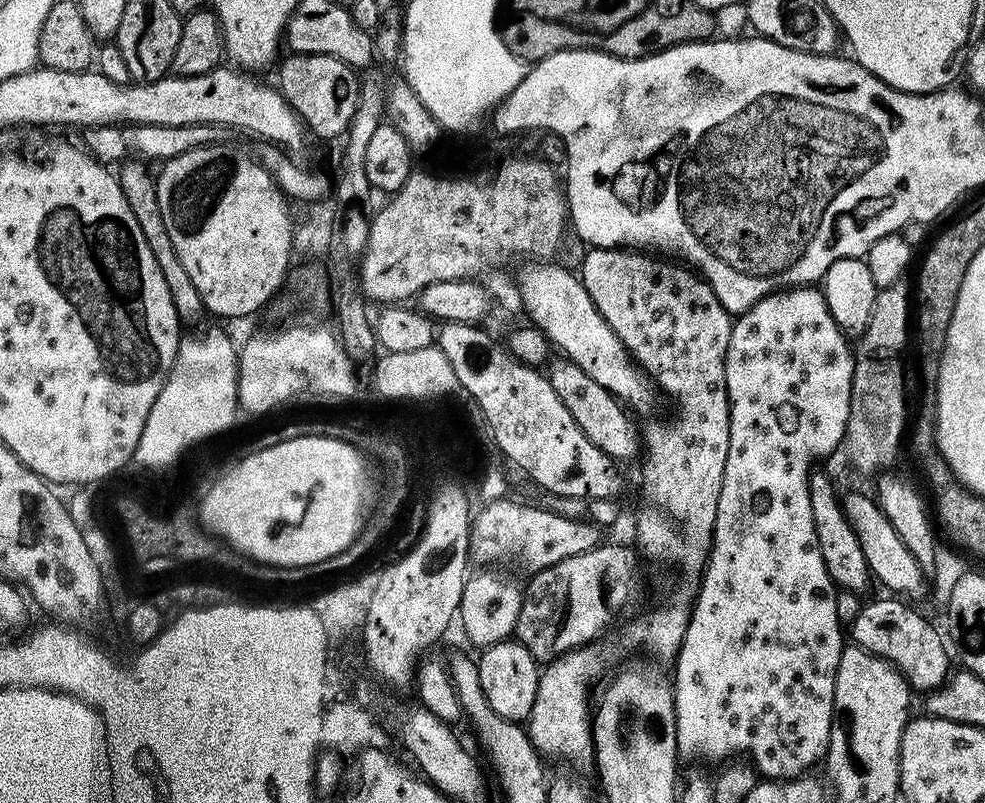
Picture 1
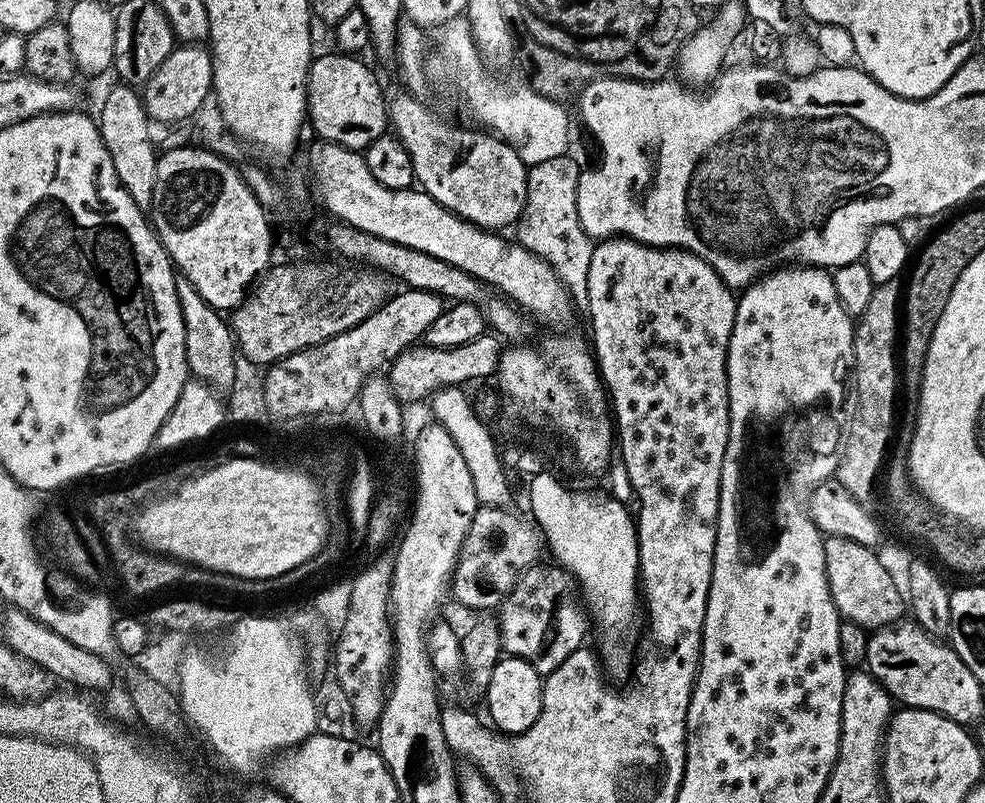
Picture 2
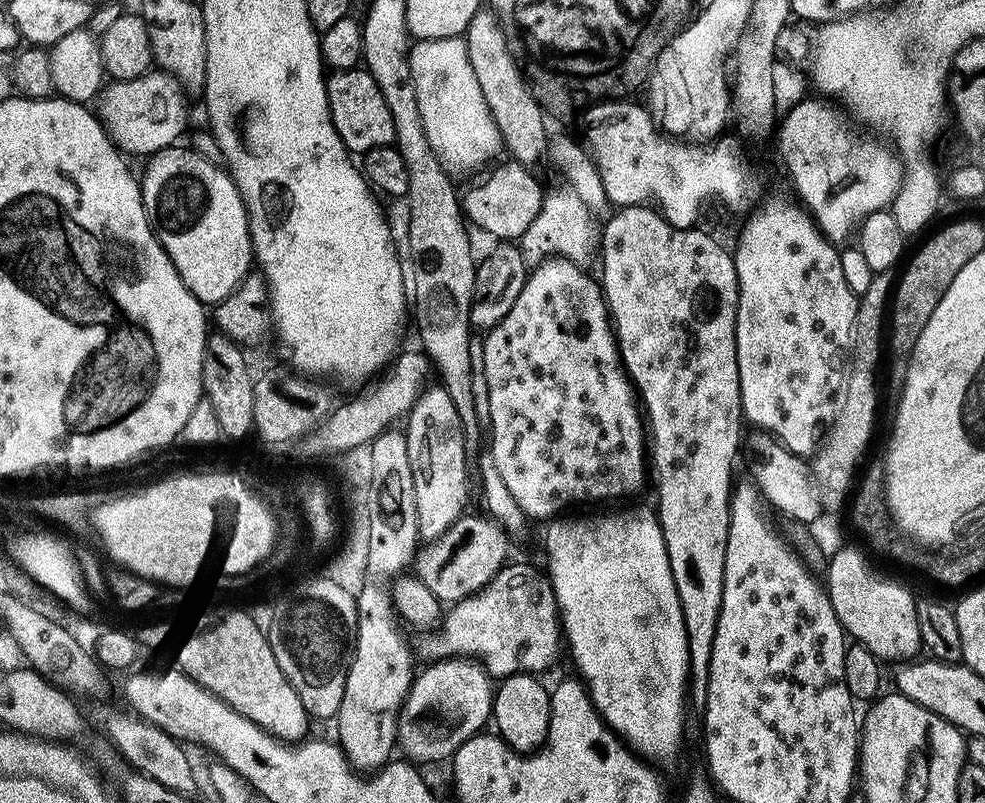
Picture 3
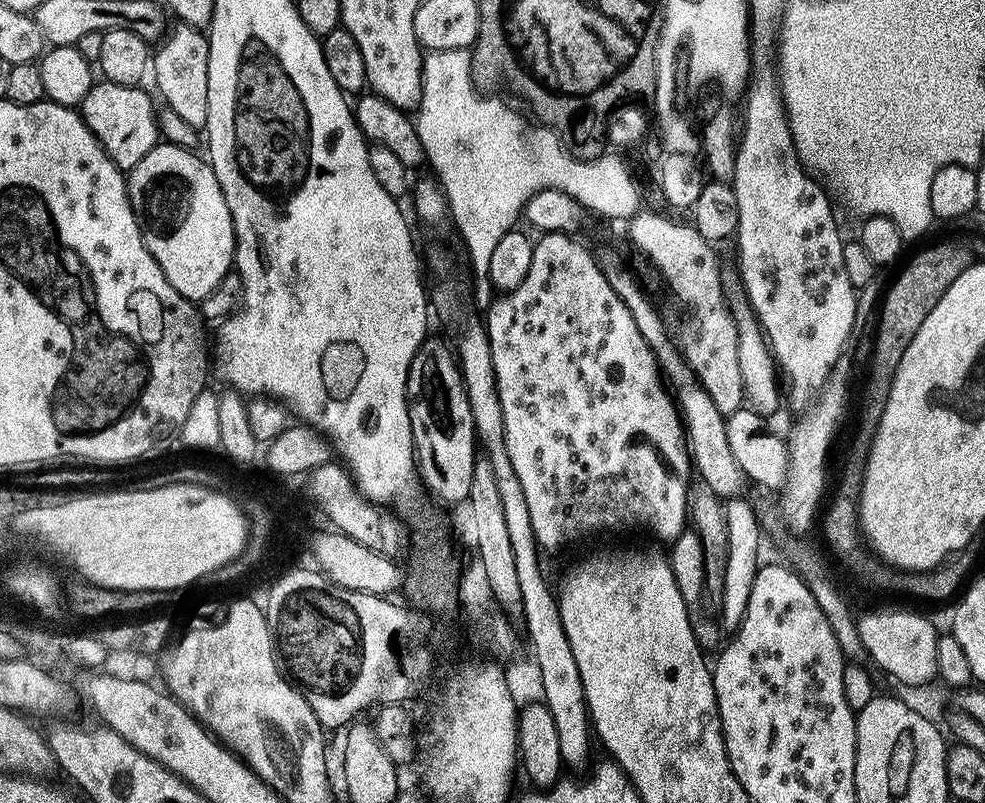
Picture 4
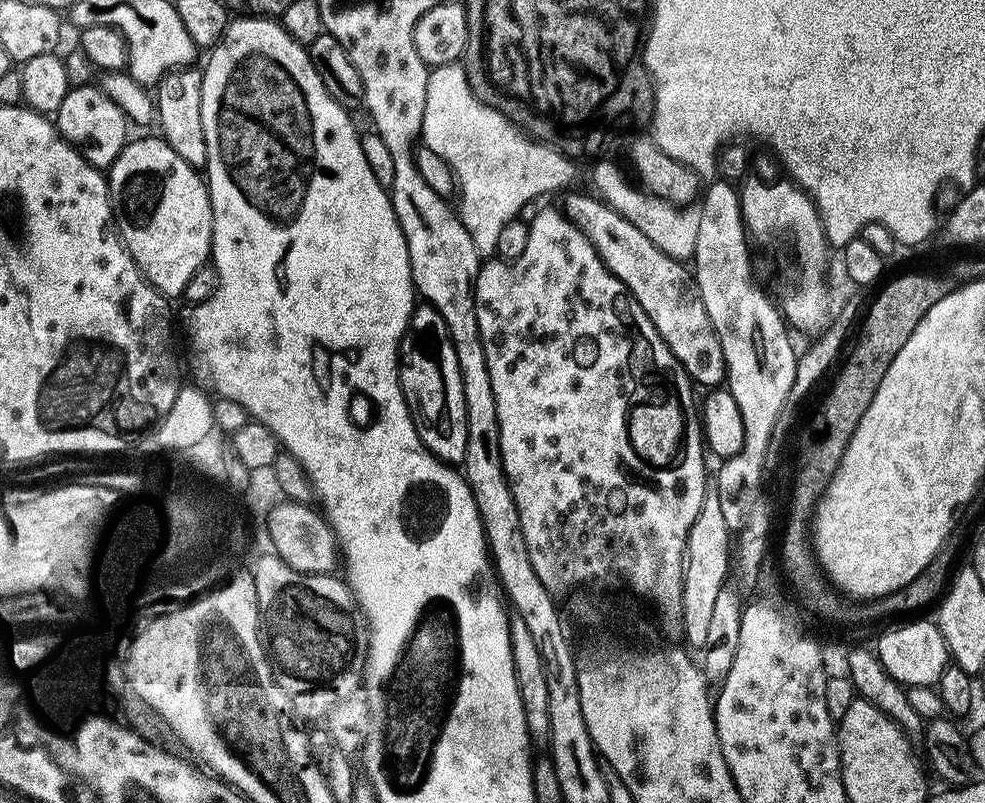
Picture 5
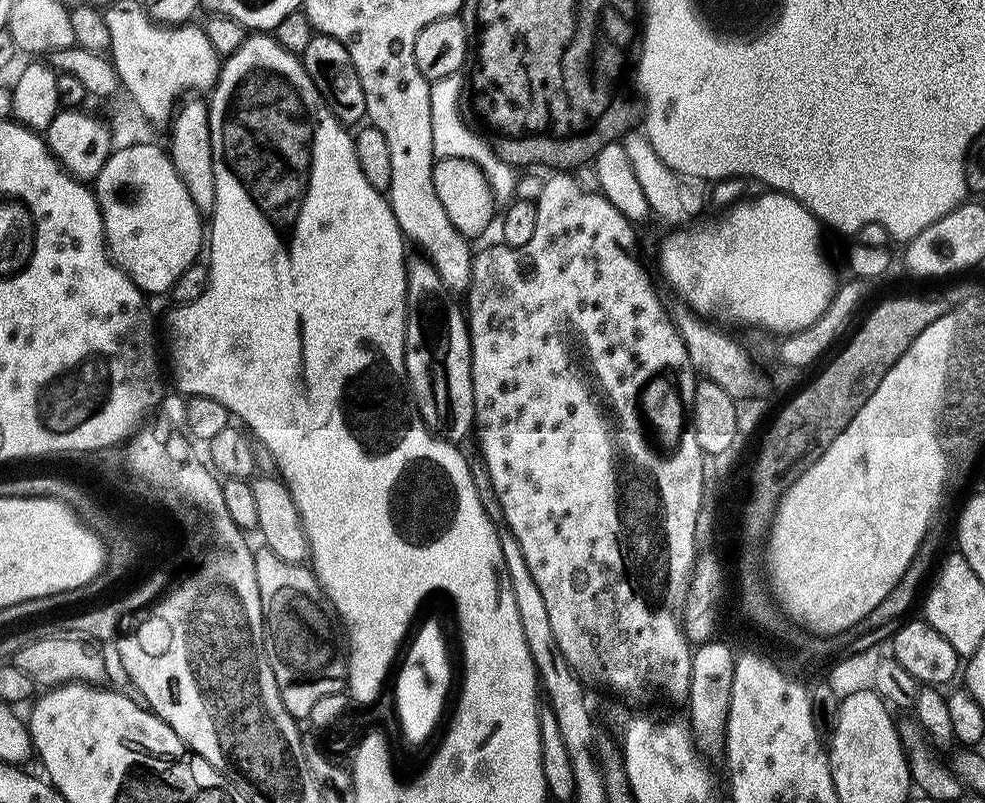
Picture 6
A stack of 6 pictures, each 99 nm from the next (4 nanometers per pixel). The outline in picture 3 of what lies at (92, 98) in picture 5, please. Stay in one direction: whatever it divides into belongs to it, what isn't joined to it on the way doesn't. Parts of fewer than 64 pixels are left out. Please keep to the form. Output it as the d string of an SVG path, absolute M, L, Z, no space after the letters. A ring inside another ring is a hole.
M149 70L133 80L109 83L103 89L98 112L102 117L104 131L121 153L129 157L151 158L163 148L171 148L179 141L176 139L183 134L188 124L187 98L186 89L172 73Z

